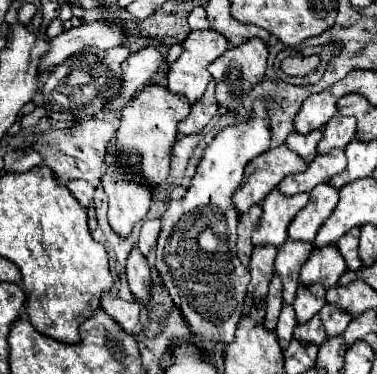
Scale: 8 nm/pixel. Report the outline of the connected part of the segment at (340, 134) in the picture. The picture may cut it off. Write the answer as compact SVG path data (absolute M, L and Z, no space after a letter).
M336 113L322 129L318 153L326 155L332 149L346 149L346 145L354 139L354 135L356 135L356 119Z

